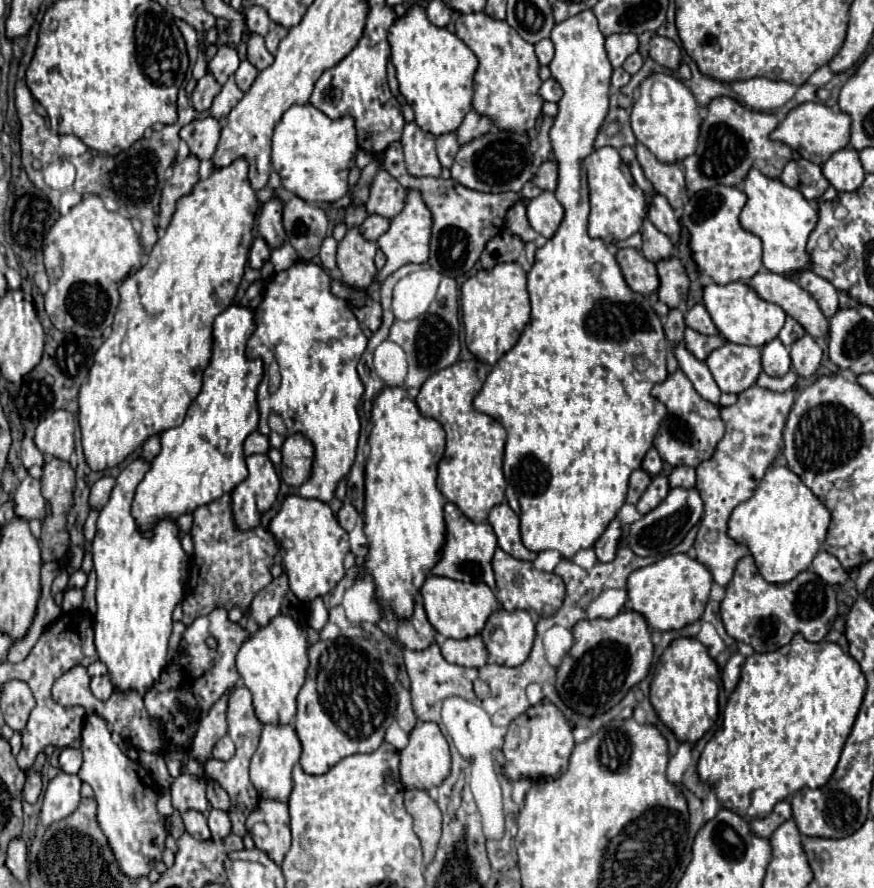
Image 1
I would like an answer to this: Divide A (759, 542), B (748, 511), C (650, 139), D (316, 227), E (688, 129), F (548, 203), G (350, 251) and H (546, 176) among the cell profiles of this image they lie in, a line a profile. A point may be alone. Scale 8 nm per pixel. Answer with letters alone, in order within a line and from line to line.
A B
C E
D
F
G
H

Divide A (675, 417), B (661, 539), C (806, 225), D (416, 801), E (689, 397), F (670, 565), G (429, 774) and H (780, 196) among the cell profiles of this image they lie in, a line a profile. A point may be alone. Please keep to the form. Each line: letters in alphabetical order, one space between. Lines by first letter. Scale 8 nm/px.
A E
B
C H
D
F
G

